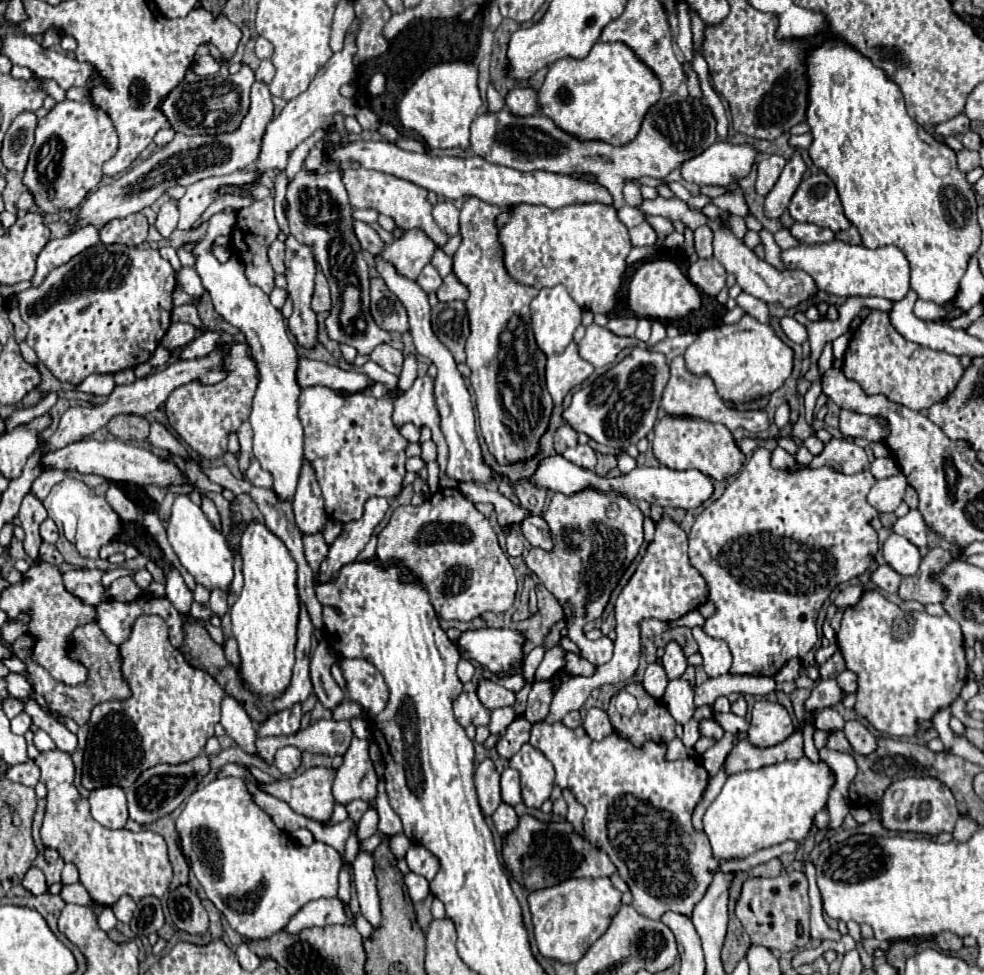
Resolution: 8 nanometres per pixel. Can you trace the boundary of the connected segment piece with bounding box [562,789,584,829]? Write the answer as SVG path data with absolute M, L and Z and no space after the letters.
M562 789L562 797L564 797L564 801L568 803L568 815L566 815L566 819L568 819L572 825L576 825L576 829L582 829L584 805L576 801L576 797L572 795L570 789Z

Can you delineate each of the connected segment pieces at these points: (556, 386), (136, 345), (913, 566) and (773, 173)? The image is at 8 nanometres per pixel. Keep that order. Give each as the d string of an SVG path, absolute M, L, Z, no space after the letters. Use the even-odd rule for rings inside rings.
M570 343L564 353L556 357L548 357L546 363L546 387L554 399L556 405L562 403L564 395L580 385L584 379L588 379L594 373L594 367L584 361L578 353L578 343Z
M96 243L92 249L72 257L66 265L50 271L42 285L14 293L10 299L18 303L20 315L30 327L26 343L36 351L38 359L60 381L78 385L92 373L118 373L122 369L134 369L152 357L172 323L170 311L174 287L174 269L156 249Z
M892 533L886 539L882 553L884 553L884 559L888 561L888 565L902 577L914 575L922 561L920 549L914 543L910 543L906 537L900 537L896 533Z
M766 155L758 163L758 179L756 179L756 191L760 195L768 195L770 189L776 185L782 169L786 165L786 159L780 155Z

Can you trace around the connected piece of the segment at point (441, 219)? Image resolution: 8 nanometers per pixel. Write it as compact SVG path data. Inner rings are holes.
M440 199L438 205L434 207L434 213L432 213L432 215L434 215L436 225L438 225L448 237L458 235L458 231L460 231L460 225L458 225L458 215L460 215L460 211L458 211L452 203Z

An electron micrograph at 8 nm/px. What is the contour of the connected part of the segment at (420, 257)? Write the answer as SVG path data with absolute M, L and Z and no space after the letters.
M406 231L402 239L396 239L392 245L388 245L382 253L382 259L392 263L396 273L416 281L422 267L430 263L432 253L438 247L424 237L422 231Z

